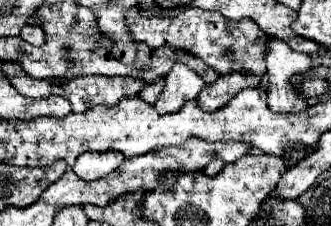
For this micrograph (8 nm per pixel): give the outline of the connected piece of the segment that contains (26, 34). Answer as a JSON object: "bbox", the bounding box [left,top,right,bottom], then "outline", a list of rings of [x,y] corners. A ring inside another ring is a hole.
{"bbox":[19,26,45,46],"outline":[[[23,26],[23,30],[21,30],[19,36],[25,42],[33,44],[33,46],[41,46],[45,42],[45,34],[43,34],[43,30],[39,26]]]}

